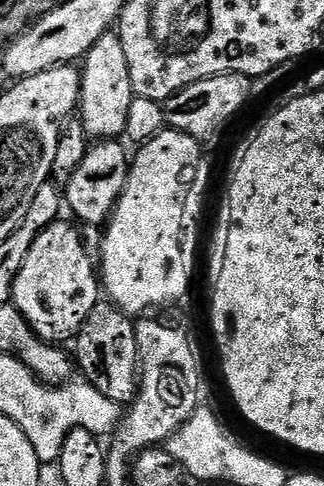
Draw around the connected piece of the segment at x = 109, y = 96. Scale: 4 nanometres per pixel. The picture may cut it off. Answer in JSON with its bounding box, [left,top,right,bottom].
[80,30,135,141]

